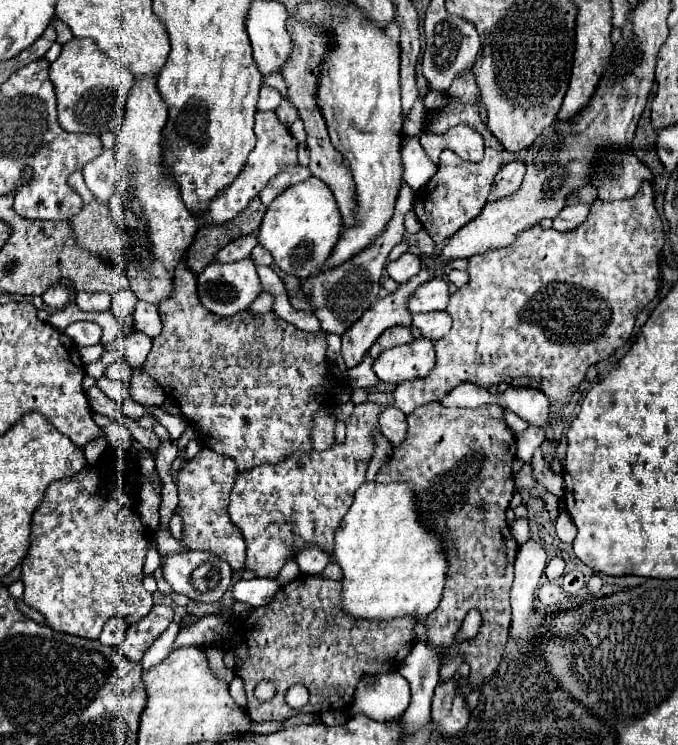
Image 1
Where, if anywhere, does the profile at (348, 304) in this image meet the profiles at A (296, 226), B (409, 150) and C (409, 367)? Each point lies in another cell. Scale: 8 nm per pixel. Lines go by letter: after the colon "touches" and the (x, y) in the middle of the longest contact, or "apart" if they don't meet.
A: touches (312, 275)
B: touches (408, 185)
C: apart

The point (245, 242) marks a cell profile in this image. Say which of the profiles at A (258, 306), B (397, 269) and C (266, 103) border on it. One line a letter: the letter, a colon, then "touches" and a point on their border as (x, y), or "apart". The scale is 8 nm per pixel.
A: apart
B: apart
C: apart

